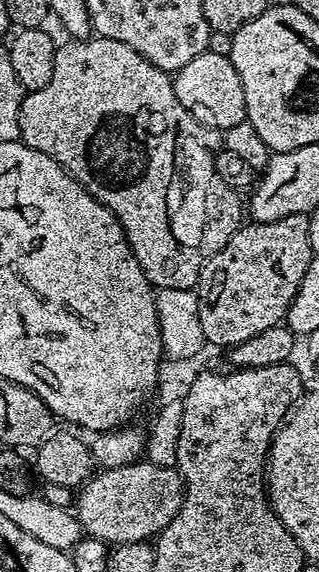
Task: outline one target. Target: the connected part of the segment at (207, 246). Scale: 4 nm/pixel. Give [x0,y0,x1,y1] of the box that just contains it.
[18,36,242,290]

